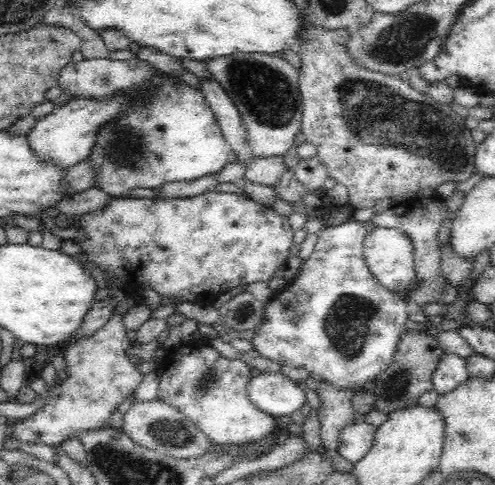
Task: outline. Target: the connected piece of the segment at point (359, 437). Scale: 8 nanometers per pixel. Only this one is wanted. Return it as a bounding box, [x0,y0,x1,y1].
[337,420,377,462]

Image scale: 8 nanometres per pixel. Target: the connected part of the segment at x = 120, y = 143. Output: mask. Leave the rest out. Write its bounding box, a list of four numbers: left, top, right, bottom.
[87,82,231,197]

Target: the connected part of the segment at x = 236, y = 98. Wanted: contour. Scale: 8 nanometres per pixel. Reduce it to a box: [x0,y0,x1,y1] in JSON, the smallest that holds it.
[203,52,303,158]

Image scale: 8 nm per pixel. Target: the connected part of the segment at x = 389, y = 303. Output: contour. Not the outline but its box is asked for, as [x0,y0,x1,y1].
[251,219,410,391]

